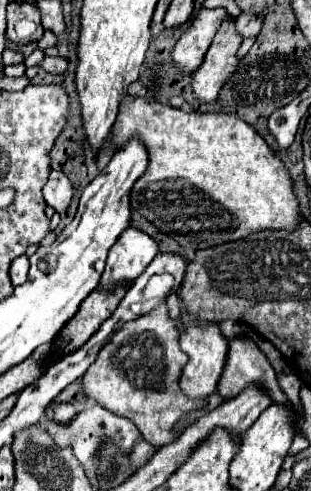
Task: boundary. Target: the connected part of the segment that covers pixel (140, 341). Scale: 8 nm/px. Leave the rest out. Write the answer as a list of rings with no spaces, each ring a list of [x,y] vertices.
[[[162,303],[154,311],[124,323],[124,327],[116,331],[98,353],[98,359],[80,377],[80,393],[116,415],[128,417],[140,429],[142,439],[154,447],[162,447],[174,441],[170,429],[182,413],[208,403],[208,399],[188,401],[180,391],[178,379],[184,361],[188,361],[188,355],[180,349],[180,331],[176,321],[168,317],[166,303]]]

